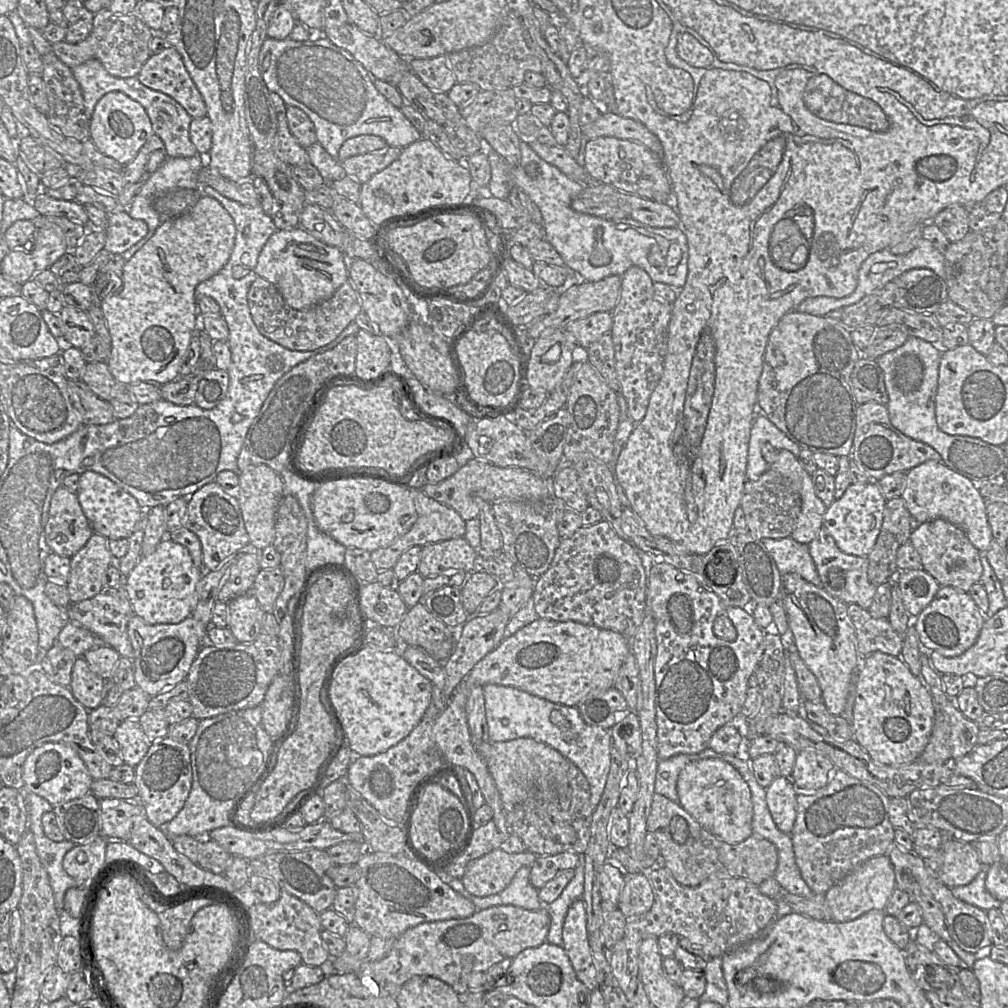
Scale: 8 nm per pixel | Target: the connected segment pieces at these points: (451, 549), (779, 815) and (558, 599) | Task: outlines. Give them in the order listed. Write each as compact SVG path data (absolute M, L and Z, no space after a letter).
M464 537L440 541L422 546L417 572L424 578L444 572L477 570L479 550L473 548Z
M778 776L765 788L766 802L776 826L790 835L797 808L797 791L790 778Z
M609 522L579 528L571 537L562 539L548 570L535 578L532 602L541 618L559 622L574 621L612 630L626 638L632 637L646 614L647 573L640 552L632 543L617 535Z

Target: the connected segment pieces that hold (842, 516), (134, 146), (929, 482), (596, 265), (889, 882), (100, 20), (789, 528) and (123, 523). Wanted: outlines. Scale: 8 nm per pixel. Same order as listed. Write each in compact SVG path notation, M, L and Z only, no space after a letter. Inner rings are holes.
M874 481L852 483L840 498L827 507L823 517L823 528L833 537L842 552L867 557L881 531L886 502L887 499Z
M119 91L109 92L95 105L90 120L89 138L101 153L114 158L123 166L136 157L153 134L151 121L144 107L126 94Z
M929 460L907 471L901 498L917 523L944 519L961 528L979 551L989 549L994 538L986 513L987 502L970 479L952 471L941 461Z
M527 142L520 144L521 160L519 165L510 165L501 155L493 149L487 149L488 160L491 167L491 178L486 190L496 198L507 199L512 188L520 188L539 208L543 223L544 238L557 250L566 265L573 270L581 279L589 282L597 282L609 276L622 276L630 267L638 266L645 270L653 282L668 284L680 290L688 274L688 243L685 233L680 227L657 228L645 225L630 217L621 219L605 219L572 209L573 200L582 196L585 184L574 181L560 171L556 166L542 160ZM536 163L538 174L531 177L526 172L526 167Z
M888 856L866 860L824 895L832 921L850 922L871 910L884 910L892 892L896 889L895 873Z
M107 8L94 14L89 36L76 44L66 41L51 44L54 54L71 69L96 59L106 71L117 78L137 77L142 66L151 56L149 42L154 36L152 31L136 13L128 15L114 14Z
M768 470L755 481L744 486L740 507L748 529L756 539L781 539L790 537L802 509L802 498L796 481L775 471Z
M93 471L83 472L79 475L76 494L83 513L95 533L108 539L127 539L142 527L144 509L131 494L105 476Z

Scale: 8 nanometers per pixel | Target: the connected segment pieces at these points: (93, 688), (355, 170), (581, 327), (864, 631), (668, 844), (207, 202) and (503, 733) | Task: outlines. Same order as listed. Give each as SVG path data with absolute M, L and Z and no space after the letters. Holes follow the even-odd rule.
M83 657L76 658L69 689L73 696L88 710L102 704L105 680L94 673Z
M387 146L374 152L350 156L341 161L341 166L347 176L363 184L396 160L402 149L401 147Z
M597 312L567 324L565 330L576 338L578 346L588 348L601 336L610 333L612 326L611 312Z
M847 604L847 613L853 623L859 659L865 659L874 652L900 656L904 639L891 626L887 618L874 618L867 609L856 604Z
M658 793L652 799L647 829L659 844L661 864L683 886L696 887L709 878L742 878L759 886L774 877L778 866L777 849L770 841L753 833L740 843L726 843L703 828L678 802Z
M202 196L198 202L185 214L171 220L165 220L156 229L153 236L129 259L123 267L123 284L115 293L102 298L99 307L105 318L109 334L111 336L110 355L106 361L112 376L124 385L132 385L139 382L156 383L163 385L175 380L182 364L187 360L187 351L192 336L197 336L196 318L198 313L195 301L196 286L217 274L229 261L235 244L236 227L233 218L225 208L214 198Z
M488 684L482 689L489 739L493 742L505 742L518 738L532 738L557 750L575 764L587 778L593 796L594 812L612 763L611 748L613 744L610 730L587 724L576 706L553 703L513 687ZM553 712L559 712L568 720L569 728L567 730L562 730L551 721Z

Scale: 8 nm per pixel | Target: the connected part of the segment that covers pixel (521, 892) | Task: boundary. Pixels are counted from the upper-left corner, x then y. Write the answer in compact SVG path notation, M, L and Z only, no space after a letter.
M521 867L510 884L500 893L487 897L477 897L466 891L460 879L446 883L454 891L470 900L478 910L493 906L512 905L529 911L536 911L542 903L538 890L530 882L530 867Z

